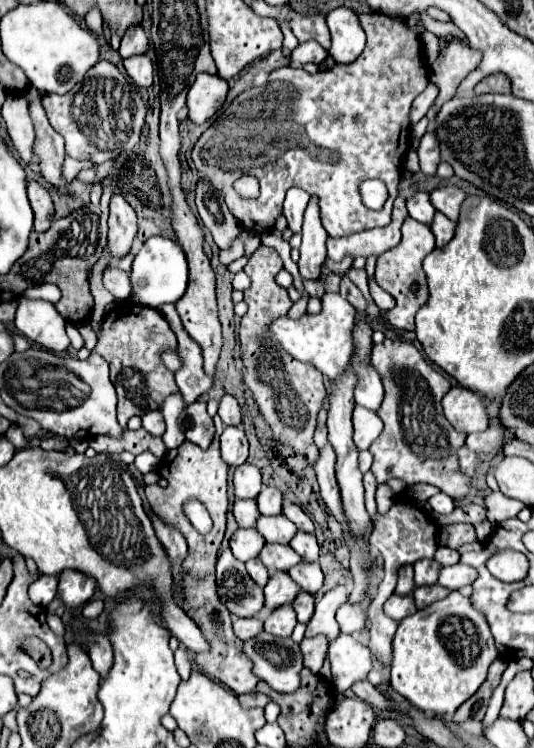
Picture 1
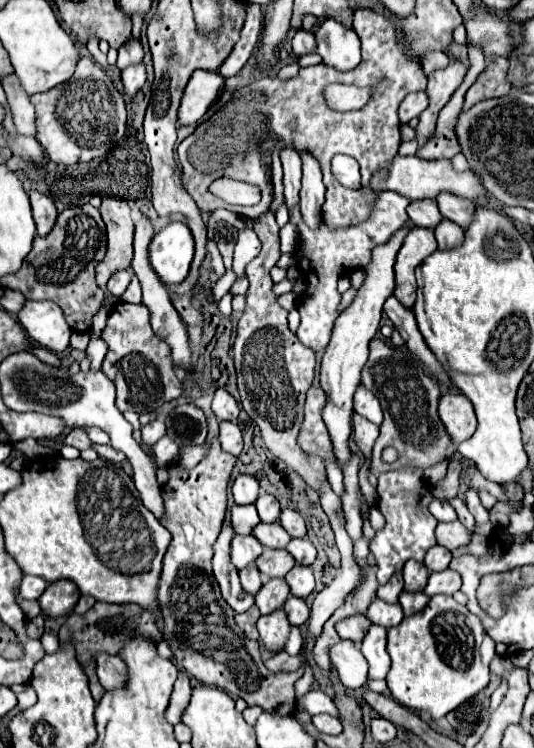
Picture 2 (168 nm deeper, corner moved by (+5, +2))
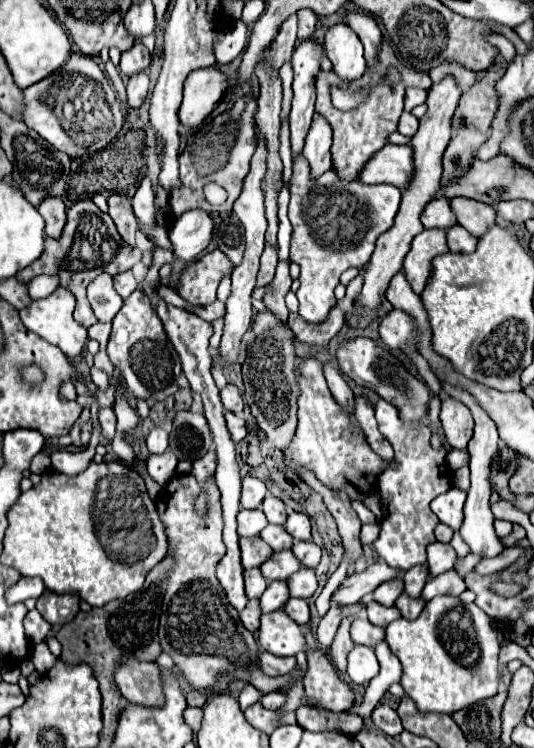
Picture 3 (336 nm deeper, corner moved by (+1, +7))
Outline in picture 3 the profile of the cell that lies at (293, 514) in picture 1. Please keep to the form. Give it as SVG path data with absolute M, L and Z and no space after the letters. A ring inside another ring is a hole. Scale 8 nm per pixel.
M291 512L285 528L295 540L311 540L311 522L303 512Z

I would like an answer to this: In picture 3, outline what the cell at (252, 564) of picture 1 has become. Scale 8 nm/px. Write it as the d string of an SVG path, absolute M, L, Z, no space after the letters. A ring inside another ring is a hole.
M251 568L245 572L245 594L247 598L259 598L267 588L267 580L263 580L263 574L259 568Z

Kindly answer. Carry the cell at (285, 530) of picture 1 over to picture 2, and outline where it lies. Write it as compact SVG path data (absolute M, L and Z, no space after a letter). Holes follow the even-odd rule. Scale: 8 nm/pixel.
M279 521L275 523L259 523L253 529L253 535L265 545L265 547L273 547L273 549L285 549L287 541L291 539L289 533L281 527Z

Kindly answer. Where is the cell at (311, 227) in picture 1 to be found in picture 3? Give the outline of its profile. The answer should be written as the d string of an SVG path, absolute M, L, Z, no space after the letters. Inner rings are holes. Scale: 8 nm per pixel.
M315 112L311 128L307 132L305 148L303 148L303 156L309 160L313 176L321 176L333 166L331 164L331 138L333 138L333 130L327 118Z

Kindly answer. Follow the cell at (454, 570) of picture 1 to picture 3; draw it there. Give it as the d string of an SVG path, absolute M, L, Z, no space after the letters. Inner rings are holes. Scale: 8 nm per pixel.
M449 570L445 574L439 574L435 578L429 578L423 592L421 592L421 598L425 602L429 602L431 598L435 596L443 596L443 594L449 594L449 596L459 596L461 592L465 592L467 586L465 582L461 580L461 576L455 572L455 570Z

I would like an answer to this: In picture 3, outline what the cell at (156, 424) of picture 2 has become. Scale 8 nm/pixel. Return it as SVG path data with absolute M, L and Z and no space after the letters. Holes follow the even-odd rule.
M163 428L151 430L147 436L147 450L149 454L163 454L169 448L169 434Z

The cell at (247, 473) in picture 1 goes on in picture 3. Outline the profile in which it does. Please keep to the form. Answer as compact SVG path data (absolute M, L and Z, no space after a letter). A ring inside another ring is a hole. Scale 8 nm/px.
M253 476L243 478L243 492L241 492L241 506L243 508L247 508L247 510L259 508L265 494L267 494L267 488L261 480L257 480Z

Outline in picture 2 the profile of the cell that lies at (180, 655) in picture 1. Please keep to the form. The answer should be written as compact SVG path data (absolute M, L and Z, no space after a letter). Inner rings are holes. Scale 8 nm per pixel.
M181 671L175 681L175 689L172 691L169 707L167 707L167 711L165 711L165 719L167 719L171 725L177 725L177 723L179 723L179 717L181 717L183 709L187 707L189 697L191 697L190 678L185 671Z

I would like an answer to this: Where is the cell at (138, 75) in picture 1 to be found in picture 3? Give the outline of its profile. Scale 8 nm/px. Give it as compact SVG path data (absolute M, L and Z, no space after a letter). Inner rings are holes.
M139 72L139 76L131 76L127 84L127 98L131 108L139 108L149 92L149 76L147 72Z

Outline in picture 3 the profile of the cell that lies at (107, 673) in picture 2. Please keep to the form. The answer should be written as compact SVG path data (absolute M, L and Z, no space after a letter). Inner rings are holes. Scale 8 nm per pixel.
M123 662L115 674L115 682L121 694L133 704L149 708L165 704L161 670L155 662Z

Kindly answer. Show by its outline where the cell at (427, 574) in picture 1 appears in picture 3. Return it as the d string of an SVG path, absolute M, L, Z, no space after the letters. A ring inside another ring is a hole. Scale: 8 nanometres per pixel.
M425 564L407 570L405 576L403 576L405 594L409 594L411 598L419 598L421 596L421 590L423 590L423 586L427 582L427 578L429 578L429 570L427 570Z

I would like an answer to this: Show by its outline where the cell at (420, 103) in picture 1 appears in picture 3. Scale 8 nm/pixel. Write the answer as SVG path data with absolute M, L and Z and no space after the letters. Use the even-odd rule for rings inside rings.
M407 88L407 92L405 92L405 110L411 112L411 108L423 104L425 98L427 98L425 90L421 90L421 88Z

